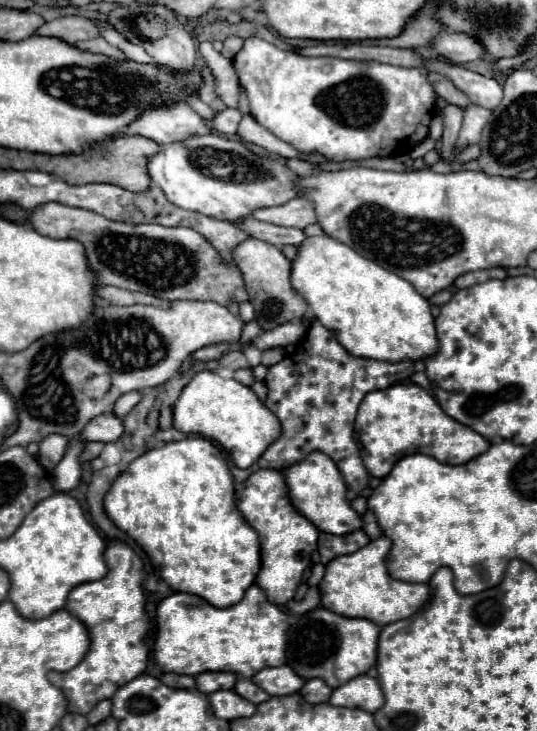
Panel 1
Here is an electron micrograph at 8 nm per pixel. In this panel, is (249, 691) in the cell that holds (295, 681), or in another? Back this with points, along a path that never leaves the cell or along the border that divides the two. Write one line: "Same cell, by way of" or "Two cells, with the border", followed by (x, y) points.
Two cells, with the border (251, 679), (257, 686), (260, 686), (265, 692), (267, 692), (267, 694), (270, 694), (272, 697)

